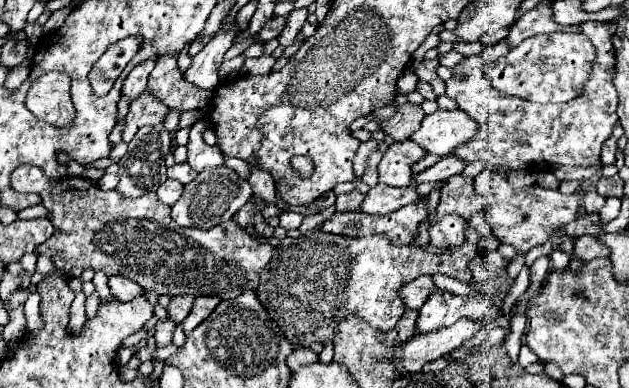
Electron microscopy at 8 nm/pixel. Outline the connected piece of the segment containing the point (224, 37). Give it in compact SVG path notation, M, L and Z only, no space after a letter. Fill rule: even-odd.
M236 24L228 32L218 32L208 46L200 54L194 56L192 66L184 72L184 80L192 86L200 86L200 90L214 90L220 80L218 80L218 68L224 60L224 54L232 46L236 34Z

